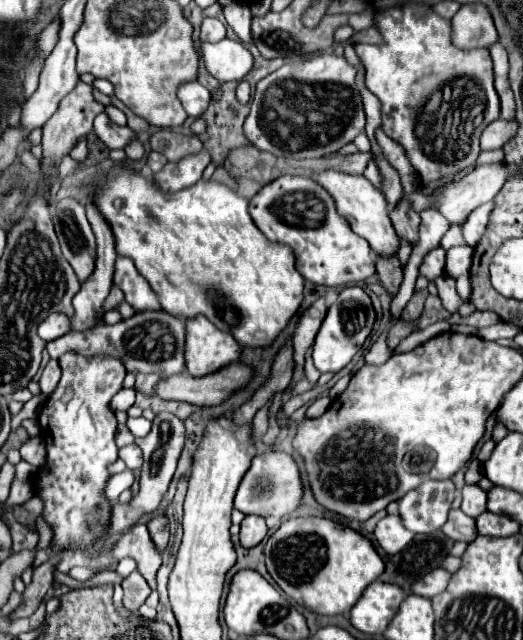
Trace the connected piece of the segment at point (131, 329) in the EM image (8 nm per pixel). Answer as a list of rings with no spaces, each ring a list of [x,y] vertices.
[[[140,312],[130,320],[122,320],[114,326],[96,326],[84,334],[68,332],[58,340],[46,344],[50,358],[60,358],[68,350],[82,352],[84,356],[110,354],[120,358],[128,372],[136,374],[136,390],[144,394],[154,394],[154,384],[166,376],[178,374],[184,370],[184,324],[170,314],[170,326],[152,320],[150,312]]]

